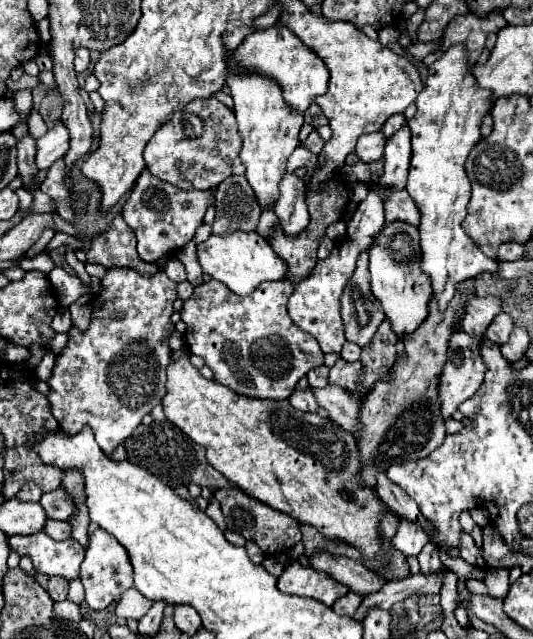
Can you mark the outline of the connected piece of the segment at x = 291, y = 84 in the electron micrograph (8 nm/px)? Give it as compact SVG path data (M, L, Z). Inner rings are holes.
M275 24L263 32L253 32L239 44L239 48L227 60L227 76L239 74L261 74L275 80L283 90L285 104L289 110L295 110L295 114L307 112L317 94L327 92L329 82L329 70L325 68L323 60L319 60L319 56L311 52L303 42L299 44L295 34L281 24Z

